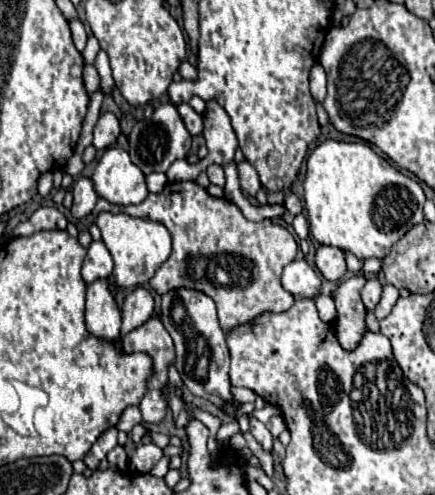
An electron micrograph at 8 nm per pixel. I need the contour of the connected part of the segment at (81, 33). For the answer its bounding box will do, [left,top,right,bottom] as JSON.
[70,21,86,49]

